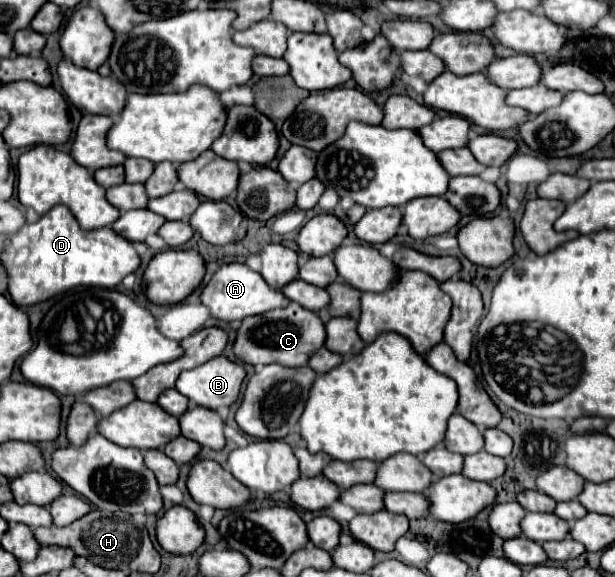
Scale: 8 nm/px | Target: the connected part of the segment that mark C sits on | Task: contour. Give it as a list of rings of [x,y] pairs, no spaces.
[[[289,304],[287,308],[271,310],[261,316],[245,318],[237,330],[237,340],[233,352],[239,360],[247,364],[283,364],[289,368],[299,368],[309,362],[313,350],[325,344],[325,326],[315,312],[301,308],[299,304]]]

